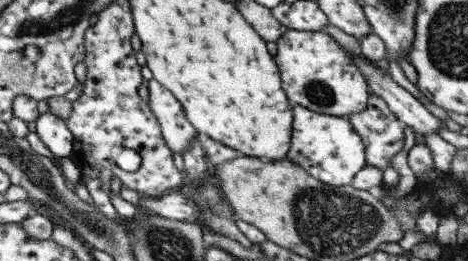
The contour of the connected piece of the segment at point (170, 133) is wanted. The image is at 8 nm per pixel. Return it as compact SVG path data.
M154 79L147 80L149 109L158 121L162 138L171 152L185 153L189 144L200 138L186 120L181 104Z

